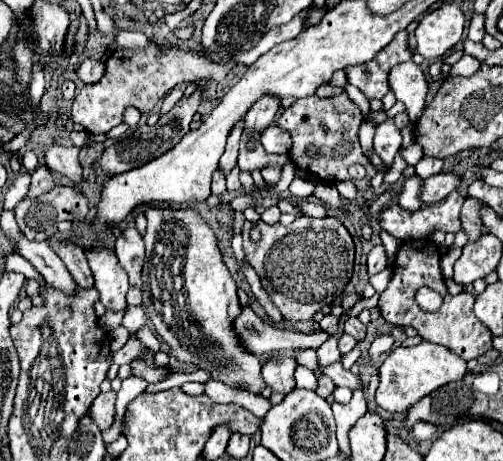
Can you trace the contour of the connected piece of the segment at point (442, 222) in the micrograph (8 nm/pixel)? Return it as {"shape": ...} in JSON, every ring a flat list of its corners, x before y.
{"shape":[[455,190,442,202,422,206,410,214,398,204,392,204,380,214,380,226,400,240,428,238,428,234,434,230,456,234,460,232,460,208,463,202,464,198]]}

